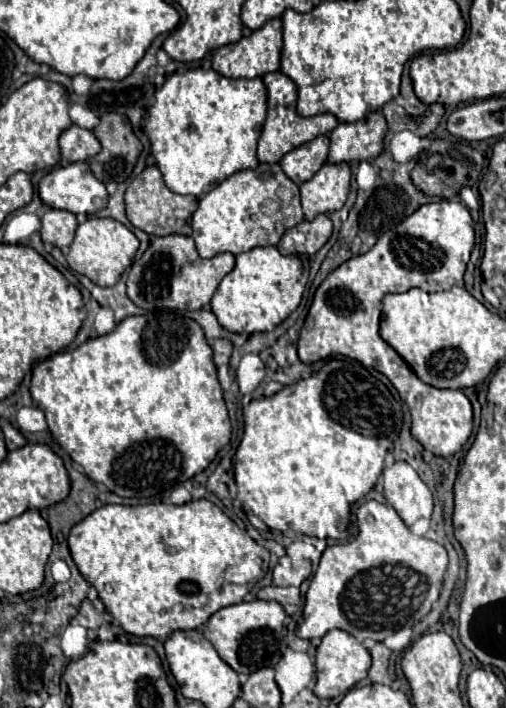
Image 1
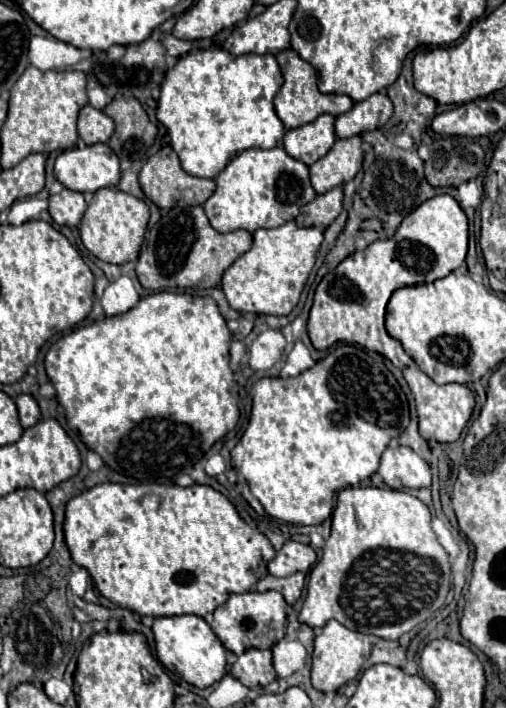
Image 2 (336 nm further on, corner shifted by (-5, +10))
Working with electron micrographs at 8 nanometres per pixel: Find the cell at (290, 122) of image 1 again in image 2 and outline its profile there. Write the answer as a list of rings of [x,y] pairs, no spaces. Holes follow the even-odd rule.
[[[284,49],[276,55],[276,61],[282,69],[282,75],[284,75],[284,85],[280,89],[280,93],[276,95],[274,99],[274,107],[276,107],[276,113],[278,117],[282,119],[284,127],[286,129],[294,129],[294,127],[300,127],[300,125],[306,125],[310,121],[314,121],[318,115],[322,113],[330,113],[330,115],[342,115],[346,113],[348,109],[352,109],[354,101],[348,97],[348,95],[336,95],[336,93],[330,93],[330,95],[324,95],[318,91],[316,87],[316,71],[314,67],[304,61],[294,49]]]

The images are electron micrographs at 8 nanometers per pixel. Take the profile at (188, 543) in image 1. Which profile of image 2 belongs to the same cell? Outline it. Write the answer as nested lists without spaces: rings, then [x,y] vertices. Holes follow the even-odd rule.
[[[100,483],[78,497],[72,497],[66,505],[66,519],[64,519],[64,541],[72,555],[72,561],[80,567],[84,567],[90,577],[94,579],[98,591],[102,597],[106,597],[110,603],[136,611],[140,615],[150,617],[168,617],[168,615],[198,615],[204,617],[206,613],[212,613],[218,605],[222,605],[232,593],[248,593],[262,575],[262,563],[270,561],[274,557],[274,547],[258,529],[250,527],[234,509],[234,505],[216,489],[210,485],[192,485],[192,487],[178,487],[178,485],[160,485],[160,483],[144,483],[144,485],[124,485],[124,483]]]

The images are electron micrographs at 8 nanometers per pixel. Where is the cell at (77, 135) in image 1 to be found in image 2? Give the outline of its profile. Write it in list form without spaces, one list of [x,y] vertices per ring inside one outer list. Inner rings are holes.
[[[86,105],[78,115],[78,135],[88,143],[104,143],[114,133],[114,121],[100,109]]]

